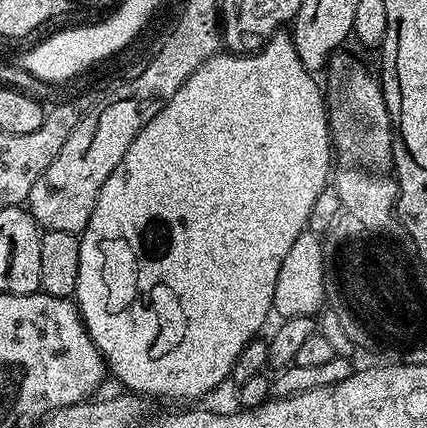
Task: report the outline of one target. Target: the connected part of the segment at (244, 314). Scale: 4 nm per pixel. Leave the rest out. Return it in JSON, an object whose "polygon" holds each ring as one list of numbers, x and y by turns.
{"polygon":[[285,30,274,34,260,52,212,56,198,66,187,82,179,86,179,90,175,90,167,106,163,106,163,110,159,110,159,114,155,114,155,118,151,118,151,122,135,134,135,142,127,146,127,154,123,154,119,166,111,170,111,178,103,182,95,210,91,210,85,231,80,233,79,282,75,303,81,311,81,320,91,342,95,342,105,357,112,379,114,376,125,387,122,389,142,398,162,396,165,400,200,401,197,400,200,396,207,395,212,388,230,379,235,358,260,333,257,331,261,323,269,312,271,314,271,293,279,278,279,266,283,266,283,258,287,258,287,250,291,250,295,238,308,229,311,206,315,206,315,198,319,198,331,180,327,96,322,85,320,88,313,80,316,80,314,73,299,62,292,35]]}

